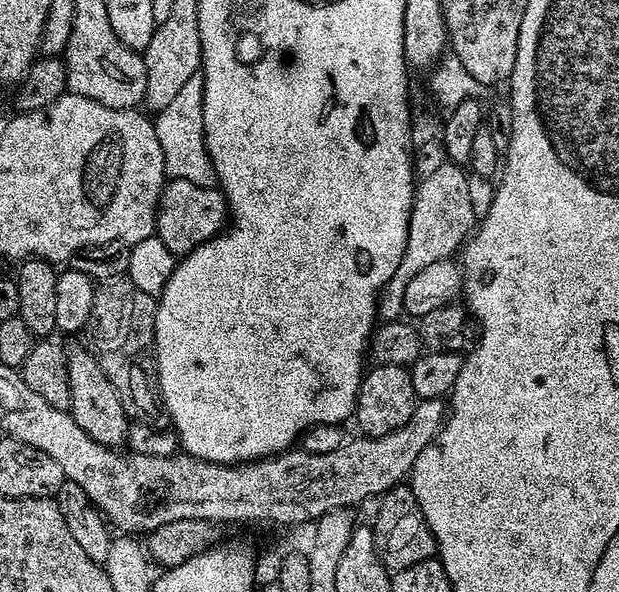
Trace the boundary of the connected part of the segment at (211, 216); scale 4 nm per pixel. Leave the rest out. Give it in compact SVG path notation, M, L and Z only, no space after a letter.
M169 178L161 187L161 195L157 201L157 228L155 237L163 240L167 248L175 256L184 256L208 238L222 233L231 211L224 194L213 186L196 186L191 180Z

